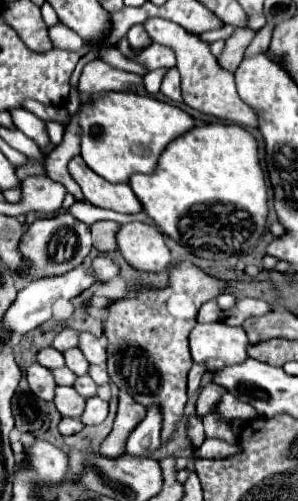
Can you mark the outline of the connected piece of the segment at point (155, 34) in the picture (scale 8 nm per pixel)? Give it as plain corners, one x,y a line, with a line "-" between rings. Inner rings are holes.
151,17
143,23
147,35
161,45
169,45
173,47
175,55
177,55
177,69
181,73
181,89
183,89
183,101
207,115
213,115
221,121
227,123
237,123
237,125
245,125
245,127
255,127
257,125
257,117
255,111
247,107
247,103
243,103
235,91
235,81
233,75
225,69
219,67
217,59
211,55
209,45
203,43
199,39
199,35
193,35
181,27
177,27
177,23
169,23
161,17

